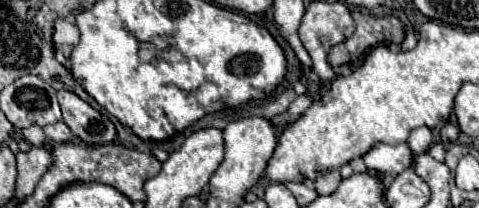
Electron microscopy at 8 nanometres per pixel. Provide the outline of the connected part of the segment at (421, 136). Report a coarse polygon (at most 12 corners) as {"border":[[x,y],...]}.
{"border":[[418,127],[410,133],[408,145],[416,155],[432,145],[432,131]]}

